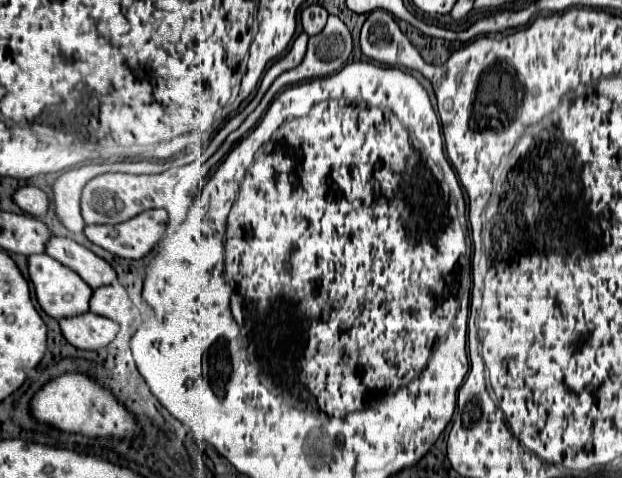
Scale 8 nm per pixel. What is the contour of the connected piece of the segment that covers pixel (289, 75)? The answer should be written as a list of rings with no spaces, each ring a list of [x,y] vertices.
[[[328,16],[328,24],[324,26],[324,30],[322,30],[320,34],[316,34],[316,36],[310,36],[310,40],[308,40],[308,50],[306,50],[306,56],[304,56],[304,60],[300,62],[300,66],[296,66],[296,68],[292,68],[292,70],[288,70],[288,72],[280,74],[280,76],[273,82],[268,91],[265,93],[256,109],[248,115],[238,129],[229,134],[219,149],[203,165],[205,174],[207,175],[209,169],[216,165],[224,157],[224,155],[231,149],[232,145],[242,139],[259,121],[266,109],[268,109],[272,100],[282,89],[286,86],[296,84],[296,82],[302,82],[302,80],[320,78],[320,76],[330,76],[330,74],[338,72],[338,70],[344,66],[344,62],[346,62],[346,58],[350,56],[350,52],[352,52],[352,38],[350,38],[350,32],[348,32],[346,24],[344,24],[338,16]]]

